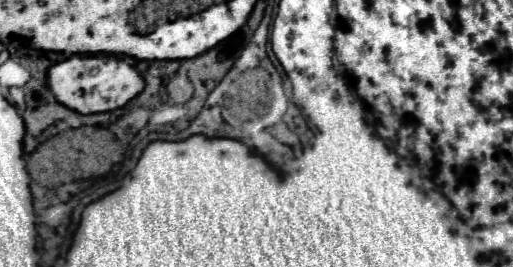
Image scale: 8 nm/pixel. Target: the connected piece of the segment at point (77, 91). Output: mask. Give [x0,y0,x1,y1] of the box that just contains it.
[46,55,144,115]

